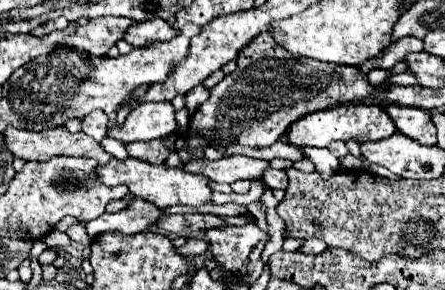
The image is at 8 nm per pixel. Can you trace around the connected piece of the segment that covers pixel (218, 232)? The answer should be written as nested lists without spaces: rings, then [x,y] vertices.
[[[256,224],[246,226],[222,226],[208,230],[210,252],[226,270],[240,270],[246,256],[262,240],[268,242],[270,234],[260,230]]]

